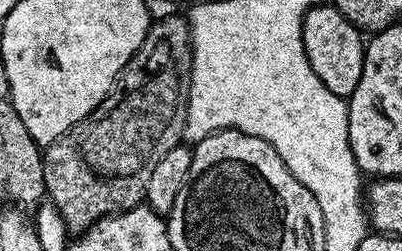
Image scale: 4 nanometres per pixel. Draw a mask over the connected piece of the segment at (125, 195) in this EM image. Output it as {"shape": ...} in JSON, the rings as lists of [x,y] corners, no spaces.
{"shape":[[[185,16],[162,17],[159,21],[157,18],[157,20],[151,24],[144,43],[140,43],[136,55],[132,55],[130,62],[123,67],[122,74],[120,74],[117,81],[114,82],[114,87],[110,90],[110,94],[107,95],[83,121],[73,125],[60,139],[56,139],[50,145],[45,146],[42,162],[44,163],[46,195],[52,204],[57,207],[60,215],[64,219],[67,230],[69,230],[71,234],[81,235],[85,233],[86,230],[91,229],[100,219],[113,217],[115,213],[122,213],[126,209],[135,209],[137,205],[141,205],[145,202],[146,192],[148,191],[148,178],[152,176],[152,170],[160,164],[160,159],[164,159],[164,155],[168,155],[168,151],[172,151],[172,147],[176,147],[183,140],[186,131],[186,108],[188,107],[188,99],[192,95],[190,88],[192,63],[196,59],[193,36],[195,37],[195,34],[192,32],[189,20],[187,20]]]}

